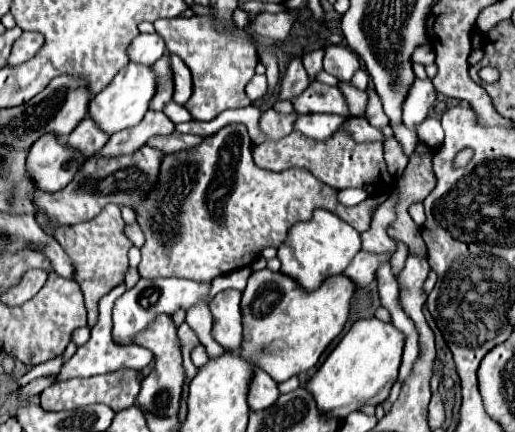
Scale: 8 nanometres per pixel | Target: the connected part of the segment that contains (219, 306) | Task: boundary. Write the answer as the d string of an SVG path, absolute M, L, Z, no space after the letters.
M225 289L217 293L209 307L213 315L213 339L231 351L241 347L241 291Z

